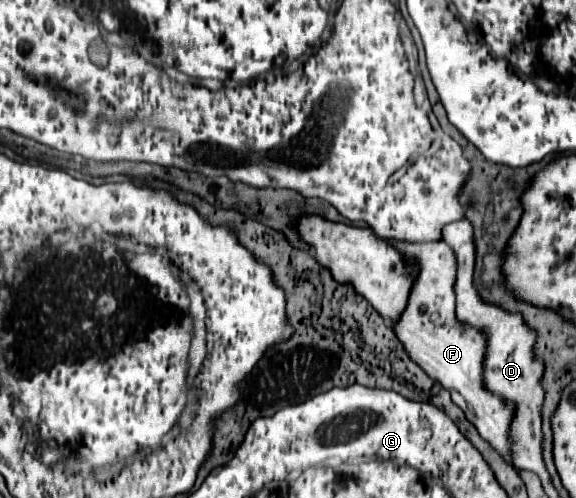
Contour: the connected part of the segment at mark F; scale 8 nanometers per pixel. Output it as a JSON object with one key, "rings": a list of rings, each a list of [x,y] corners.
{"rings":[[[387,240],[397,252],[405,256],[405,260],[417,262],[417,276],[413,280],[409,302],[401,316],[391,324],[395,336],[403,344],[407,356],[421,366],[433,380],[437,380],[443,388],[451,392],[453,402],[465,412],[467,420],[475,424],[479,434],[497,448],[511,462],[509,456],[509,424],[513,406],[491,392],[485,392],[481,384],[481,356],[485,354],[485,336],[475,328],[457,322],[455,316],[455,296],[453,296],[453,280],[455,280],[455,260],[453,250],[445,242],[405,242],[405,240]]]}

